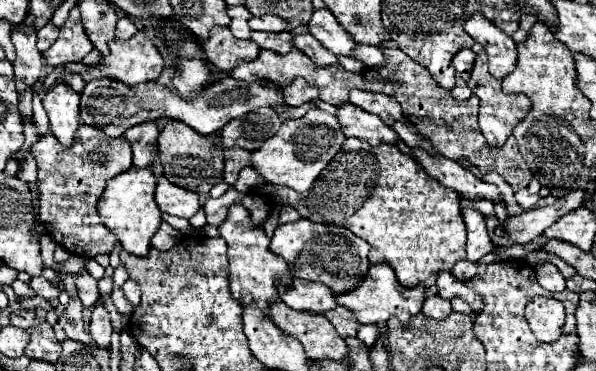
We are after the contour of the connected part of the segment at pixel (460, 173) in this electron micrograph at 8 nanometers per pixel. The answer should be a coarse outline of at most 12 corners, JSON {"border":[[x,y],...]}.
{"border":[[422,149],[414,157],[436,181],[458,191],[462,199],[490,199],[506,207],[500,193],[476,195],[474,177],[456,161],[430,157]]}

